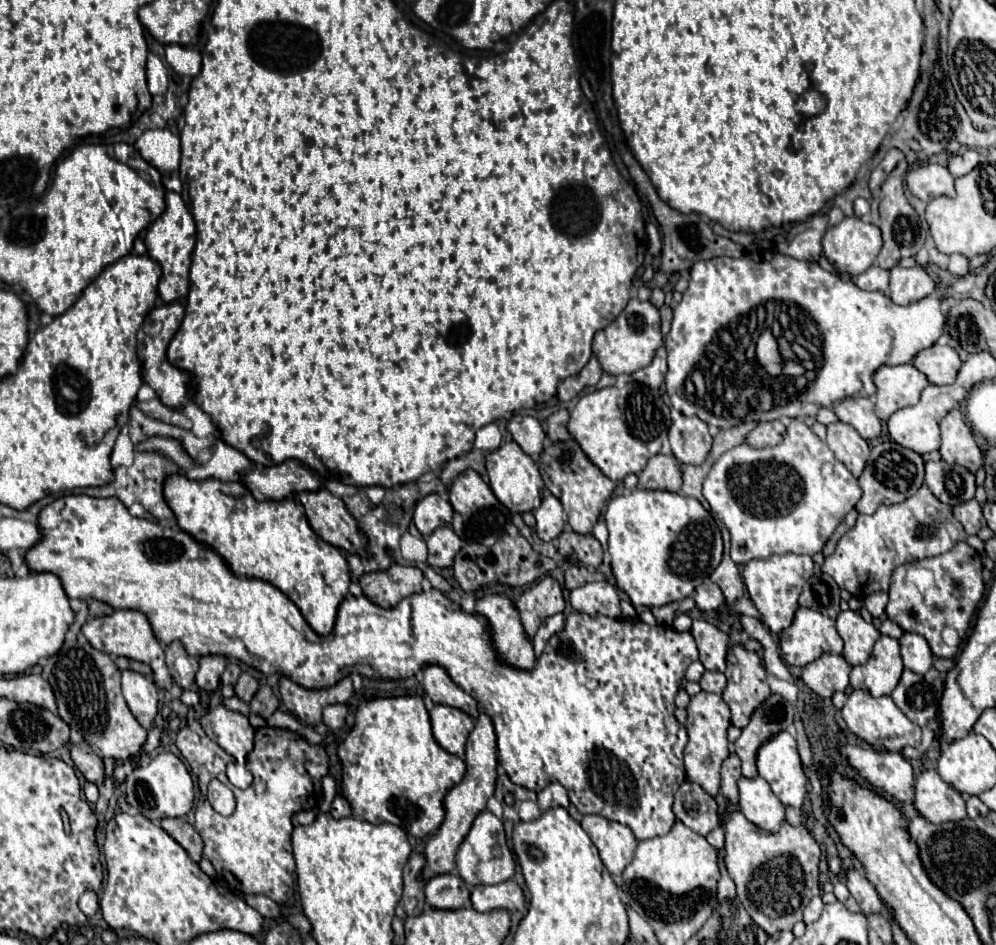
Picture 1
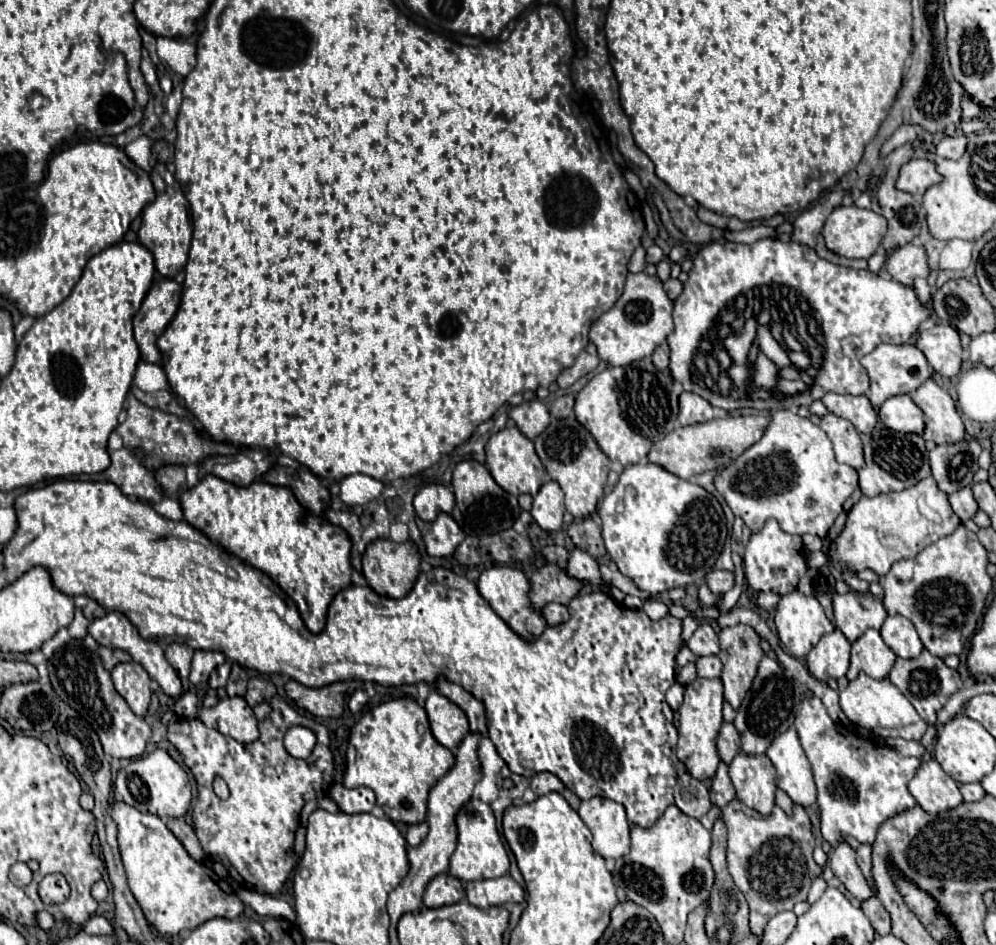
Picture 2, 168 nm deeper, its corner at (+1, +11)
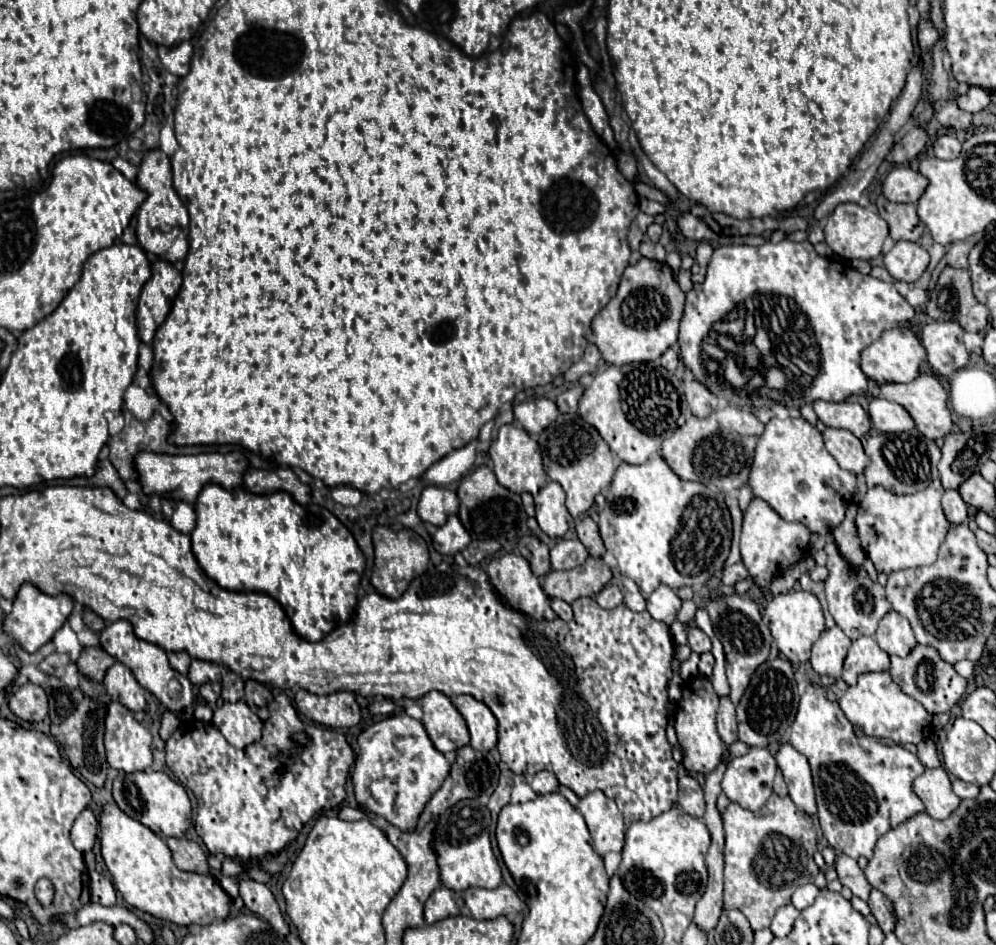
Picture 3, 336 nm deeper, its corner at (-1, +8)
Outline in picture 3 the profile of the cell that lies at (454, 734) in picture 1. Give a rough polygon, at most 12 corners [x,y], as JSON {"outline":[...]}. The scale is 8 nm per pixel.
{"outline":[[441,692],[421,700],[423,726],[443,754],[469,744],[469,728]]}

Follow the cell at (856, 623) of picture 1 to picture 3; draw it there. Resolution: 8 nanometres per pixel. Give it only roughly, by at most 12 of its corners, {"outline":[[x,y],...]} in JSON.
{"outline":[[825,546],[825,594],[837,626],[873,636],[891,610],[885,590]]}

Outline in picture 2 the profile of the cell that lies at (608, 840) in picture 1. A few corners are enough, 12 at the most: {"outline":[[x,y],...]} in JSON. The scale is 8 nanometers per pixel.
{"outline":[[605,797],[581,801],[579,817],[605,859],[629,853],[625,809]]}

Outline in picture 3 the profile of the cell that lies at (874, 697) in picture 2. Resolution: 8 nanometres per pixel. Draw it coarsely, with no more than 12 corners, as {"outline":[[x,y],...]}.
{"outline":[[861,674],[839,700],[869,736],[921,742],[931,714],[891,680]]}

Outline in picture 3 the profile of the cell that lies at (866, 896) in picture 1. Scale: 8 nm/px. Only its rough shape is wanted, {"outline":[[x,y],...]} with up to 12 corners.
{"outline":[[845,854],[835,860],[839,882],[861,900],[871,884],[863,870]]}

